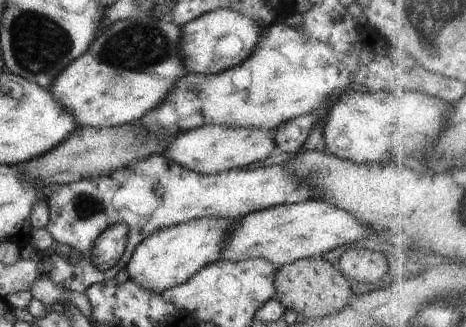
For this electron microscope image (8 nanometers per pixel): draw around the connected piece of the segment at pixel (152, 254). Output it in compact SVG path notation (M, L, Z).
M208 216L168 228L158 228L136 246L132 258L128 260L126 272L138 286L154 293L180 286L188 282L200 268L222 259L220 252L224 250L236 221L236 218Z

